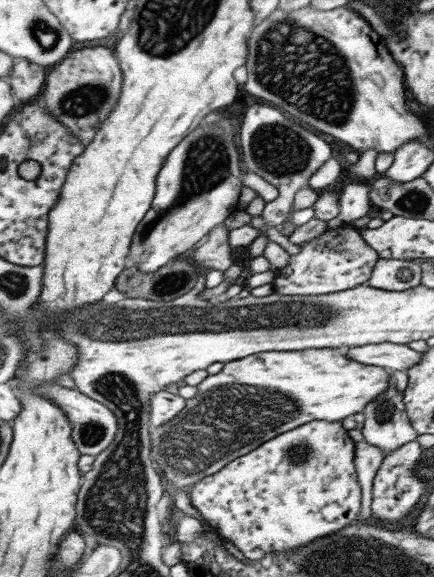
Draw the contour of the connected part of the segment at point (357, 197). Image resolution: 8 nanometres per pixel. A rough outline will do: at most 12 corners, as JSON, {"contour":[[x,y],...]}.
{"contour":[[351,181],[326,226],[351,225],[369,211],[369,181]]}

